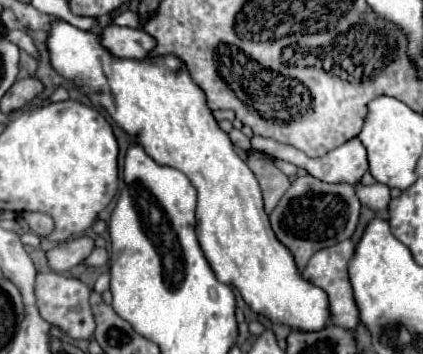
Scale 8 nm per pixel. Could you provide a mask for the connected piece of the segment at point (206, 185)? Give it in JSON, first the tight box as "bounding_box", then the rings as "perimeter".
{"bounding_box":[47,22,331,332],"perimeter":[[[67,22],[53,24],[47,38],[47,46],[51,50],[51,64],[59,74],[89,92],[91,100],[101,104],[131,138],[139,140],[139,144],[157,164],[177,168],[191,180],[193,188],[197,190],[195,230],[203,254],[211,264],[215,276],[221,282],[235,286],[245,304],[253,310],[253,314],[263,316],[271,324],[283,324],[297,332],[325,330],[331,324],[327,292],[299,274],[291,250],[277,240],[269,224],[269,216],[265,214],[263,192],[255,174],[251,172],[247,162],[235,152],[229,136],[217,126],[215,118],[211,116],[211,110],[205,104],[205,94],[201,92],[201,88],[193,84],[185,70],[179,70],[181,62],[175,56],[165,56],[159,60],[145,58],[141,62],[111,58],[111,54],[99,44],[97,34],[83,32]]]}

